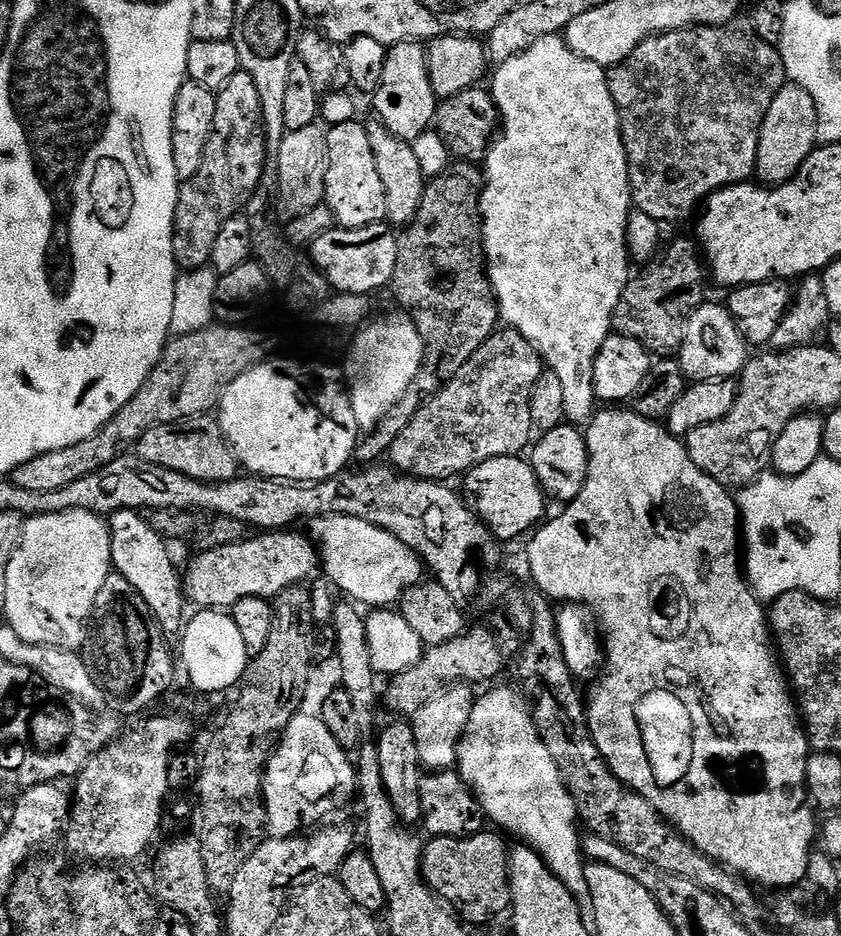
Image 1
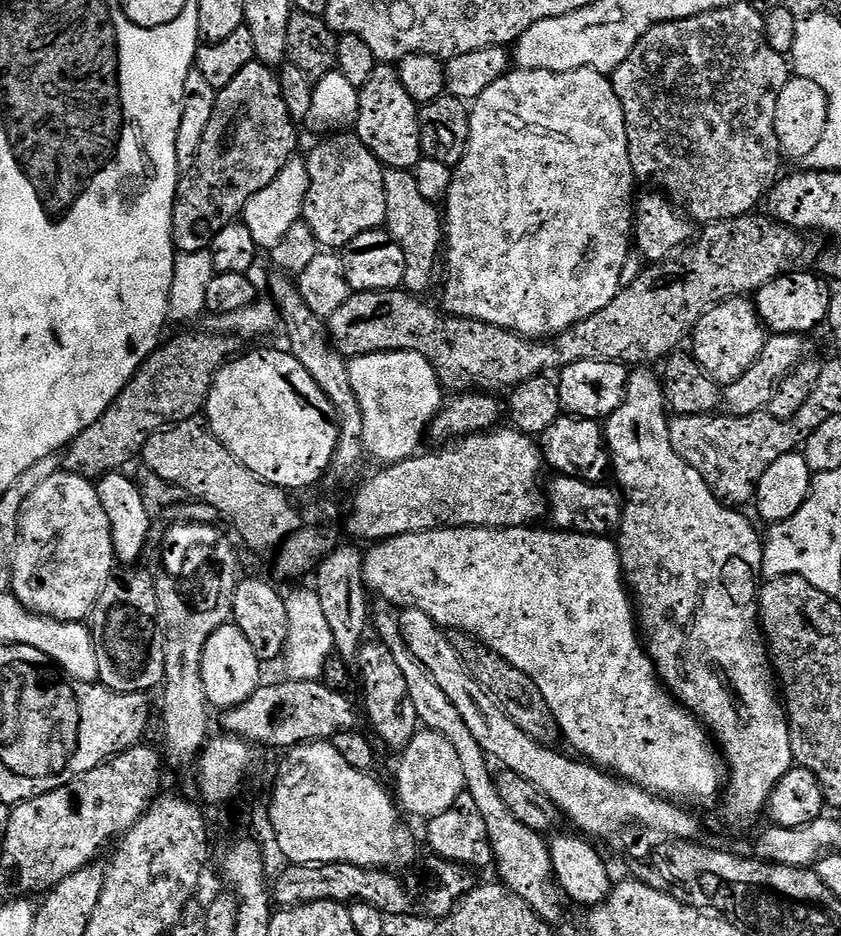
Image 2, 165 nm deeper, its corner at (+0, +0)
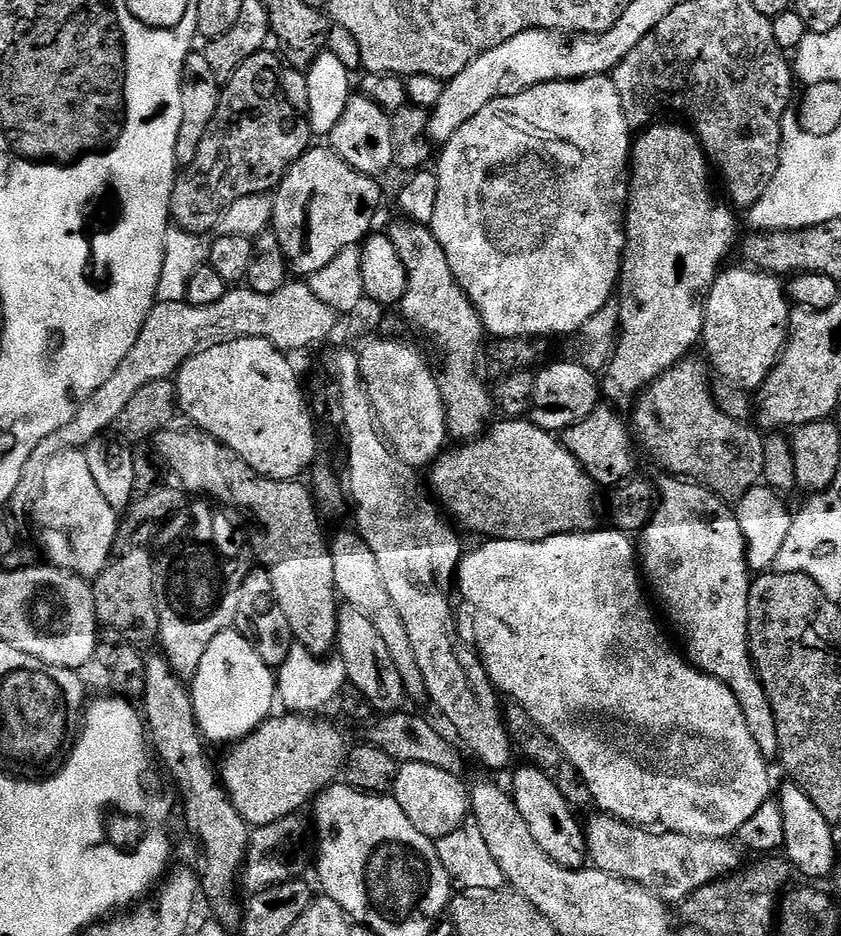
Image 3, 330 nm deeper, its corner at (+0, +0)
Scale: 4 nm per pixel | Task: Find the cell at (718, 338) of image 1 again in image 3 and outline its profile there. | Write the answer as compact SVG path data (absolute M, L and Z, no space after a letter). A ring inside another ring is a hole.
M751 266L721 271L704 304L704 334L702 348L708 351L708 360L720 371L723 379L734 382L739 388L758 390L770 374L773 366L780 361L780 353L788 341L788 317L790 301L781 277L762 272Z

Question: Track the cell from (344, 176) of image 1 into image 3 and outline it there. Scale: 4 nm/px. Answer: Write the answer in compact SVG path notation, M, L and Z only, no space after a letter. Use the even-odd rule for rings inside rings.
M313 146L309 148L306 154L302 154L302 158L298 158L298 162L294 162L292 169L284 175L284 181L280 184L280 187L275 189L272 202L272 223L270 225L271 231L274 233L277 242L279 242L282 254L288 263L289 273L293 277L307 278L314 275L318 270L322 270L322 266L327 266L334 257L342 254L342 250L357 247L361 242L368 239L373 231L372 223L376 220L376 211L380 208L380 188L376 184L379 183L373 177L351 168L331 146L324 146L324 148Z

